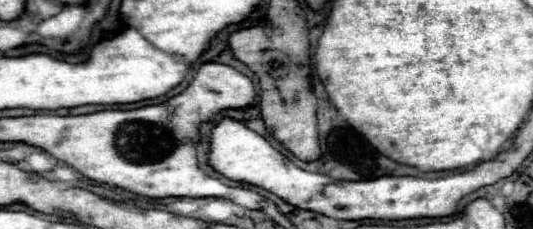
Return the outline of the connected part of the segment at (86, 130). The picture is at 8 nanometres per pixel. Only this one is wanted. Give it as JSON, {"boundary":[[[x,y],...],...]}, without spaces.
{"boundary":[[[204,63],[192,83],[176,97],[160,105],[148,105],[140,109],[106,109],[92,115],[78,117],[58,117],[58,115],[34,115],[34,117],[18,117],[16,119],[16,143],[26,143],[32,147],[40,147],[50,153],[58,161],[74,167],[84,177],[95,183],[108,183],[114,187],[122,187],[126,191],[162,199],[162,197],[224,197],[246,209],[262,209],[266,211],[266,197],[246,187],[228,187],[220,179],[206,175],[198,167],[196,159],[196,141],[200,141],[200,123],[212,121],[224,109],[246,109],[252,105],[256,93],[252,81],[236,71],[234,67],[220,63]]]}

